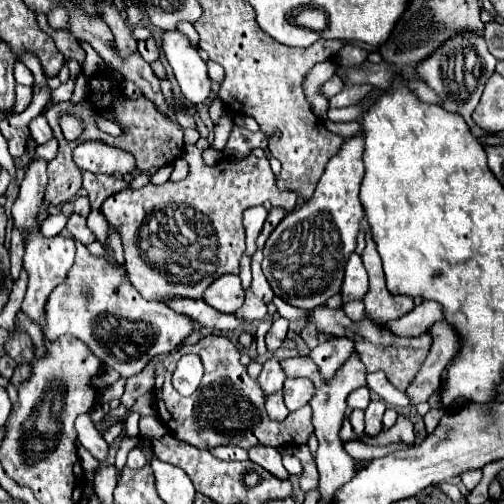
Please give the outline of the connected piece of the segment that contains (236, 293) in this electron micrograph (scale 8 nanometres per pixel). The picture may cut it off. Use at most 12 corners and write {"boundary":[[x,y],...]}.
{"boundary":[[223,275],[203,299],[221,313],[235,313],[245,291],[237,275]]}

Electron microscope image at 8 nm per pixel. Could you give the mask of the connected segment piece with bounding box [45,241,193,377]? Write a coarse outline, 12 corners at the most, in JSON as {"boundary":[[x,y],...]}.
{"boundary":[[79,241],[45,333],[73,333],[121,377],[171,353],[193,319],[143,299]]}

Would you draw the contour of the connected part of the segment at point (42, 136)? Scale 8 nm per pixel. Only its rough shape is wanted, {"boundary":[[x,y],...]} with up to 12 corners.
{"boundary":[[43,113],[29,123],[37,145],[47,143],[53,131]]}

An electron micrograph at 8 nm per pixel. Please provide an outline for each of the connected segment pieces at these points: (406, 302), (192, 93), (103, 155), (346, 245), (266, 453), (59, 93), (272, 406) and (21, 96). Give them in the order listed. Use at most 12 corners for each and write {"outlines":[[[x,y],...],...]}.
{"outlines":[[[367,233],[365,313],[383,327],[407,315],[413,299],[389,295],[381,259]],[[179,31],[163,51],[181,93],[195,107],[211,93],[207,65]],[[101,141],[73,149],[81,171],[127,175],[135,167],[131,153]],[[363,133],[263,247],[277,297],[315,309],[341,291],[363,221]],[[251,447],[249,459],[277,479],[289,479],[275,447]],[[76,80],[51,91],[54,105],[70,100]],[[281,391],[267,395],[265,409],[271,419],[289,415]],[[17,85],[15,113],[29,107],[33,99],[33,87]]]}

